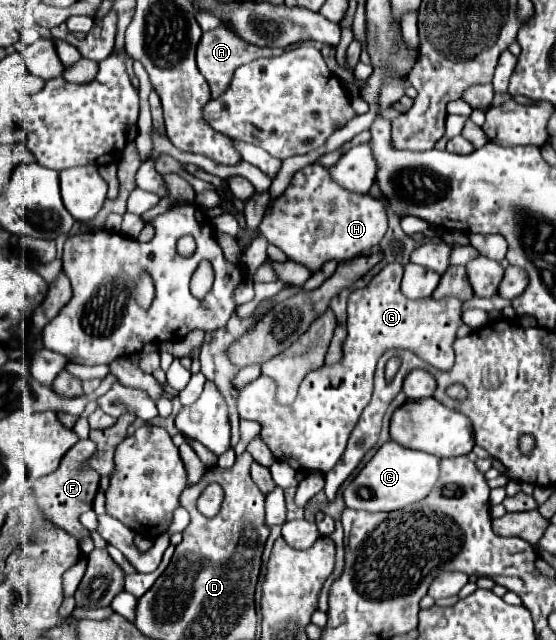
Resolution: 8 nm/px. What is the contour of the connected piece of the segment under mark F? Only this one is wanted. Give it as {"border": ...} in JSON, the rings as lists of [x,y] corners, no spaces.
{"border":[[[81,439],[79,443],[75,443],[63,457],[59,469],[55,469],[55,473],[43,475],[35,481],[35,505],[37,509],[57,527],[73,533],[77,539],[89,535],[89,531],[79,523],[79,515],[89,511],[93,505],[93,497],[97,493],[99,487],[99,473],[95,473],[95,469],[87,467],[85,461],[91,459],[91,455],[95,453],[95,443],[91,439]]]}

